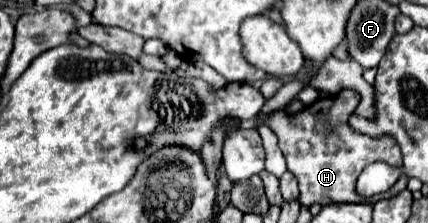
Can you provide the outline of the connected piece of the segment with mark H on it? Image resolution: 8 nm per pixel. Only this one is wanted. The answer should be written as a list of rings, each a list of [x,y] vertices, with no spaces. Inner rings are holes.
[[[343,89],[337,97],[317,99],[313,105],[303,109],[301,113],[289,115],[285,111],[273,111],[265,125],[279,137],[279,147],[287,159],[287,169],[297,177],[299,181],[299,203],[305,207],[311,207],[313,203],[319,205],[331,205],[331,203],[377,203],[383,199],[391,199],[403,189],[407,189],[409,177],[401,173],[399,181],[381,195],[375,195],[371,199],[361,199],[355,191],[355,181],[359,173],[375,161],[389,163],[393,167],[403,167],[401,163],[401,151],[397,149],[395,141],[389,141],[389,137],[383,137],[381,141],[371,141],[371,137],[353,133],[349,129],[347,119],[355,111],[359,103],[359,93],[355,89]]]

